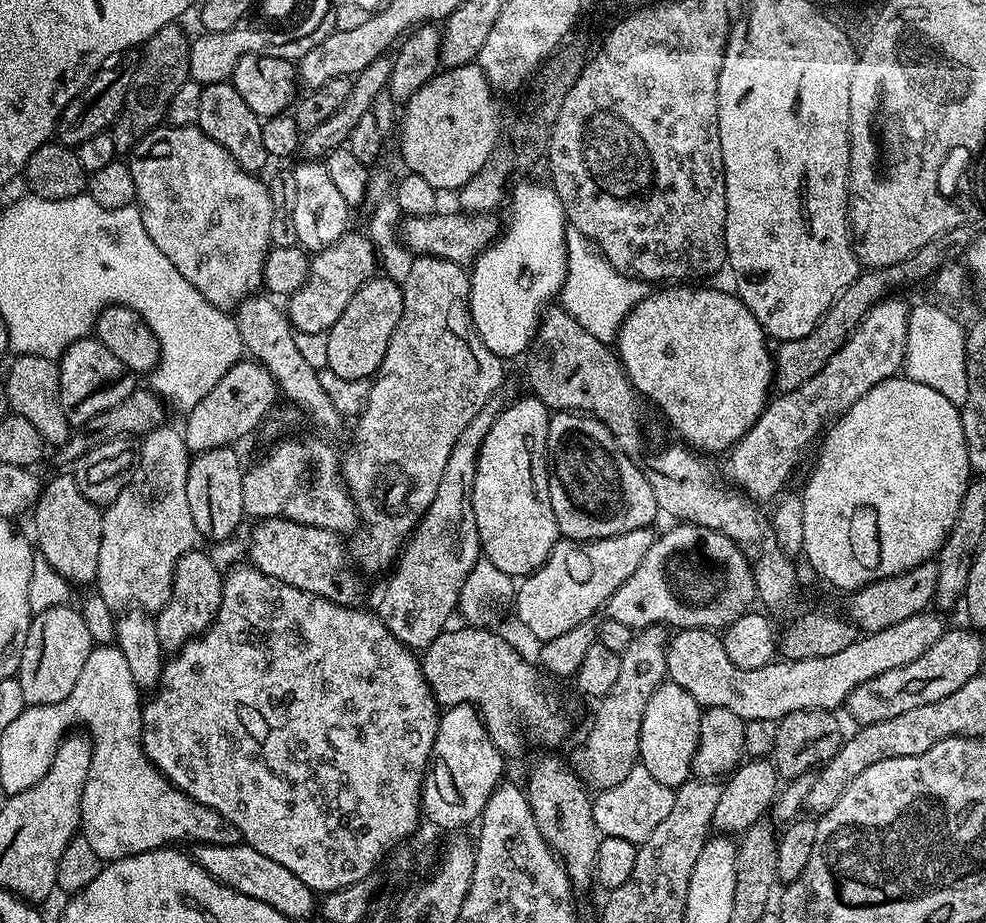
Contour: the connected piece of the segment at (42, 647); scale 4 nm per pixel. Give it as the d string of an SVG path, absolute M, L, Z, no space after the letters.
M67 603L35 613L22 646L18 673L25 705L62 702L74 690L74 682L78 682L78 674L82 674L82 666L93 647L90 629L82 622L79 607Z

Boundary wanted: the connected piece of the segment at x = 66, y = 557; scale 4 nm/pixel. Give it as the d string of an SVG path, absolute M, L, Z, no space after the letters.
M75 475L56 476L45 483L40 489L40 496L36 500L34 509L36 515L35 547L66 578L73 586L79 584L95 585L98 574L98 546L102 546L101 509L94 502L90 502L78 490Z

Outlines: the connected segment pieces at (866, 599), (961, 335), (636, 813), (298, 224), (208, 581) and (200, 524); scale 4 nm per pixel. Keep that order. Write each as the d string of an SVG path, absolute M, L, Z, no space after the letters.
M922 562L918 566L914 566L914 570L891 576L885 580L879 580L873 584L867 584L864 588L855 589L849 595L852 597L848 600L846 615L861 633L867 634L878 630L886 630L886 626L898 626L898 622L906 622L906 618L910 618L914 614L929 611L933 607L937 590L938 566L935 562Z
M915 304L908 309L908 329L906 330L906 354L904 355L903 375L914 382L922 382L922 386L930 386L930 390L938 390L942 398L950 398L950 402L963 406L968 393L966 378L966 328L960 325L950 313L936 304Z
M638 762L632 767L630 774L626 774L626 778L618 782L618 786L610 786L595 793L592 817L601 837L626 838L626 842L638 846L646 838L650 838L650 834L654 834L656 827L666 819L666 814L670 814L673 806L673 789L662 786L662 782L658 782L658 778L654 778L654 774L650 774L650 770L646 770L646 766Z
M304 160L297 168L291 169L294 178L294 234L299 247L309 254L315 254L324 248L329 248L334 242L338 242L349 231L348 215L350 209L348 203L340 195L340 191L334 186L330 174L326 174L326 166L318 160Z
M193 550L178 558L170 598L161 612L155 613L158 642L166 654L175 654L194 636L201 636L212 624L222 602L224 576L207 551Z
M235 447L210 449L195 453L189 459L188 473L186 474L186 502L190 502L190 518L194 518L197 537L210 540L209 542L226 541L233 539L240 528L240 523L246 520L244 503L242 502L242 482L246 471L245 465L240 465L240 456Z

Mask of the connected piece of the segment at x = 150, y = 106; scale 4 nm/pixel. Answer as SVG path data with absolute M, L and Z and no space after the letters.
M179 23L162 26L162 30L158 30L158 34L154 34L148 39L148 43L143 45L139 53L140 61L137 62L136 68L134 64L131 69L132 77L130 86L126 90L124 105L110 129L117 153L131 153L133 146L142 138L146 138L146 134L150 134L165 123L170 98L174 98L175 92L189 80L190 36L187 36L180 27Z

